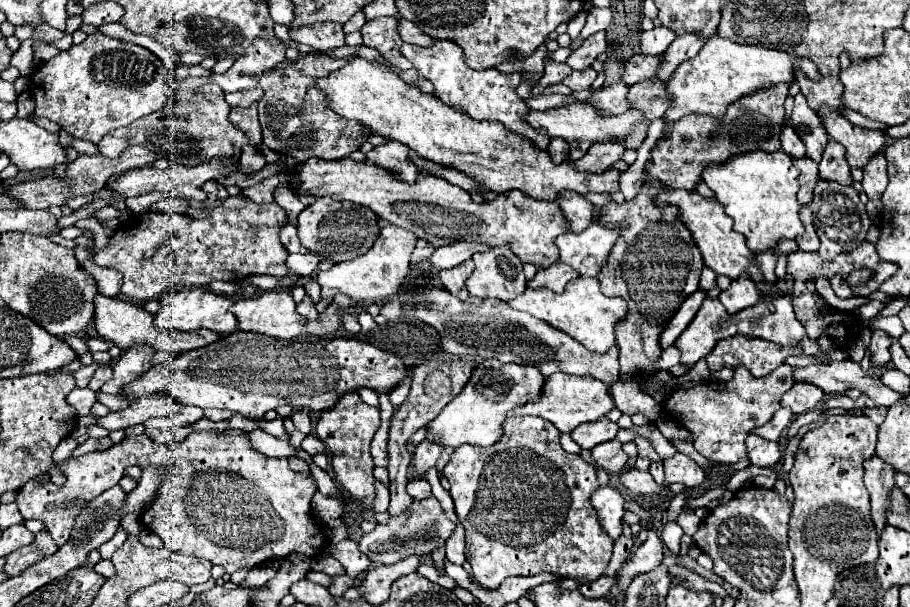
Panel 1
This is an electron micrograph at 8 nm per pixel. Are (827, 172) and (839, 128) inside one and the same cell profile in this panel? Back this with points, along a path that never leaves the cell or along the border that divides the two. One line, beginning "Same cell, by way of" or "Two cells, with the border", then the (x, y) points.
Two cells, with the border (829, 137), (832, 137), (836, 142), (844, 146), (846, 149), (846, 160), (851, 169)

